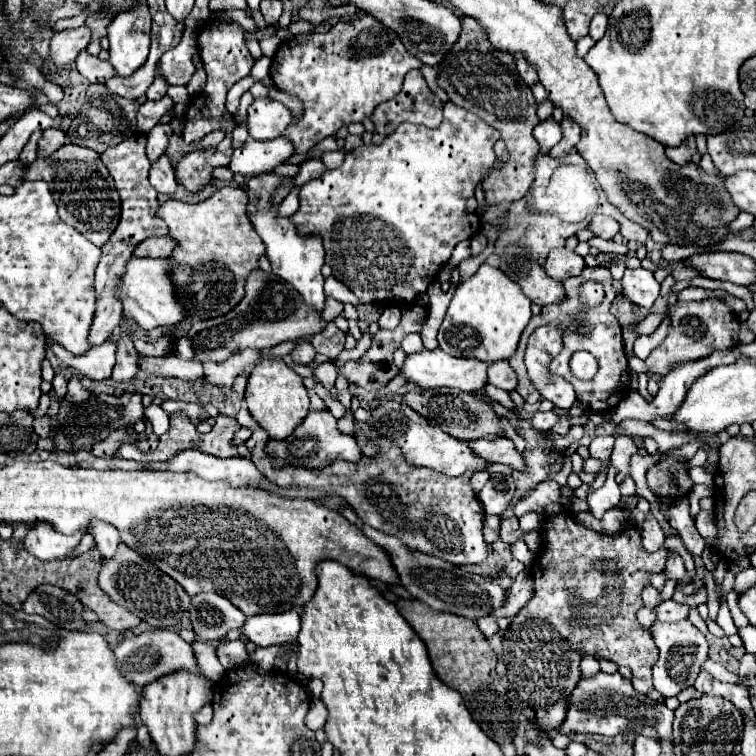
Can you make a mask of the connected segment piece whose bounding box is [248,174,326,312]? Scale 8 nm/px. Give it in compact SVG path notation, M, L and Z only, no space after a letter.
M262 174L262 176L254 176L248 180L248 186L250 186L248 214L252 216L254 230L258 232L258 236L262 238L262 242L266 246L266 256L272 264L272 272L278 274L280 278L284 278L288 284L292 284L308 306L322 312L324 302L326 302L324 276L320 272L324 266L324 248L322 248L322 242L318 236L300 236L296 232L294 224L290 222L290 218L280 218L276 214L276 208L268 210L270 196L276 190L280 180L282 178L278 178L276 174Z

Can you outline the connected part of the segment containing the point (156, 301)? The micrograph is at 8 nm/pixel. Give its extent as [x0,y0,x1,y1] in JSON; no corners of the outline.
[116,256,186,330]

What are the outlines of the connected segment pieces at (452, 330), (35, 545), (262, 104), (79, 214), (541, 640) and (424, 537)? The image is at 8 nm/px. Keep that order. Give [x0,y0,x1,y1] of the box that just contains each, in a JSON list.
[[438,264,532,364],[24,524,82,560],[248,98,290,140],[24,144,120,246],[502,512,668,734],[238,406,488,564]]

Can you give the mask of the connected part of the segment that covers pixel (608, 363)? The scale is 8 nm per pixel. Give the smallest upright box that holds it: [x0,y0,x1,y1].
[550,268,630,412]

